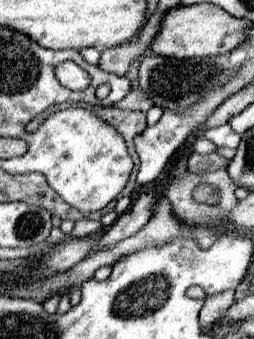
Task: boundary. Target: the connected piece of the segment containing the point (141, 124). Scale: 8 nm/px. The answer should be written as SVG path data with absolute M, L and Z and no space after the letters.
M84 105L84 107L88 107L88 111L94 111L94 115L98 115L102 121L112 125L124 137L128 153L134 157L134 161L138 161L132 139L146 127L146 113L120 111L120 109L112 109L112 107L110 109L108 107L90 107L90 105Z

